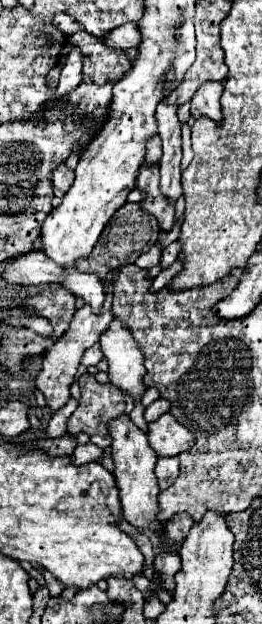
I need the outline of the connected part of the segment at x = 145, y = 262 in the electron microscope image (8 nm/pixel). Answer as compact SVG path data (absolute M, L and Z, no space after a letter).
M156 242L152 248L150 248L150 252L146 252L146 254L142 254L142 256L138 256L138 260L134 262L138 268L144 268L144 270L148 270L148 268L154 268L154 266L158 266L158 262L160 262L160 242Z

